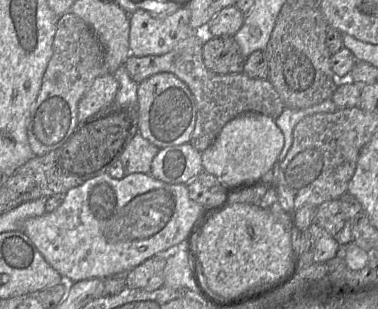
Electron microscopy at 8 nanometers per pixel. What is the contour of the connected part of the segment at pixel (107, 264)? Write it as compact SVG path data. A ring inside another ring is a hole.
M101 174L89 179L81 185L69 189L63 196L62 203L54 211L45 213L41 216L28 218L22 225L21 231L24 232L34 243L45 260L62 276L73 282L87 280L91 278L105 279L119 273L128 273L130 270L144 262L157 253L180 244L189 238L194 228L202 221L208 205L200 205L189 197L186 184L167 184L152 177L150 174L129 174L121 179L115 179L109 174Z

